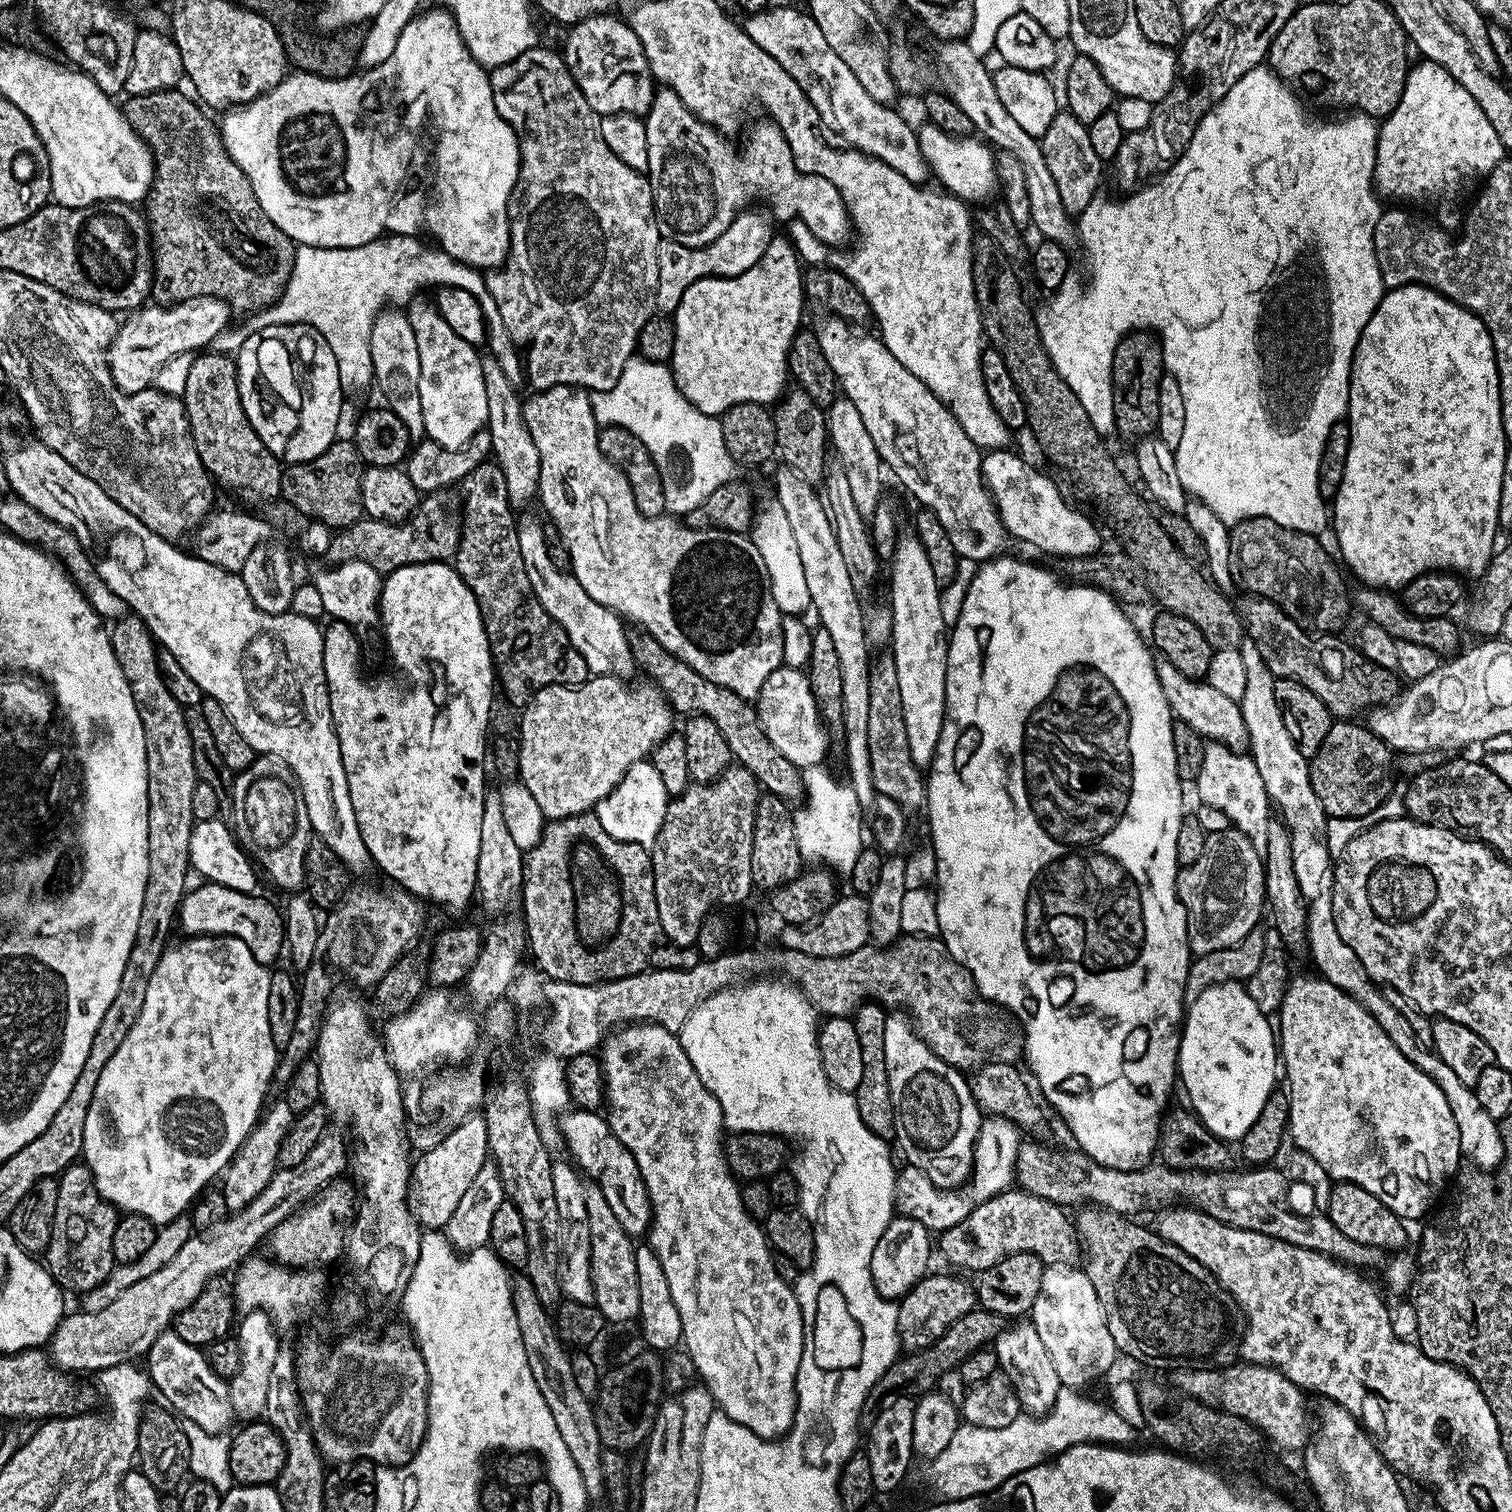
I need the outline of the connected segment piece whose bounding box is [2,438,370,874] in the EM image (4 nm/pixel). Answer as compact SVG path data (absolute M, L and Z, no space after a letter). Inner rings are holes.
M38 438L25 444L12 444L4 452L2 467L6 470L8 488L34 506L40 514L46 514L58 526L66 526L82 542L92 555L102 582L122 598L125 609L131 615L146 622L152 639L163 651L174 654L182 670L198 682L205 697L222 702L222 710L230 714L238 734L250 742L261 757L275 758L291 775L304 797L305 814L310 818L313 833L348 868L349 873L364 872L370 868L366 842L358 830L358 818L354 818L354 802L350 802L350 790L346 782L346 770L342 766L342 750L330 714L330 694L324 669L324 633L321 625L310 618L302 618L292 611L263 612L254 606L244 585L244 579L235 572L227 572L210 562L200 559L191 551L183 552L173 541L154 534L130 510L118 506L98 482L86 478L62 454L50 450Z

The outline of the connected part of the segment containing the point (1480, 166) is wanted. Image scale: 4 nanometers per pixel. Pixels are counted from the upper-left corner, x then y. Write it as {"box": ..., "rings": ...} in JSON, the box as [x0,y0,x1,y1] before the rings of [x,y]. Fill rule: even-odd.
{"box":[1372,60,1506,230],"rings":[[[1424,60],[1419,63],[1420,64],[1413,63],[1411,67],[1409,67],[1408,77],[1404,83],[1402,98],[1398,102],[1398,106],[1394,106],[1392,113],[1383,117],[1382,123],[1379,125],[1376,134],[1376,166],[1374,168],[1374,178],[1372,182],[1377,193],[1379,193],[1385,201],[1392,200],[1388,202],[1399,202],[1404,206],[1412,206],[1408,204],[1429,204],[1430,207],[1436,208],[1437,216],[1434,216],[1435,223],[1439,224],[1440,227],[1445,230],[1452,230],[1452,227],[1454,227],[1455,224],[1457,227],[1462,220],[1461,213],[1456,213],[1455,204],[1459,202],[1460,195],[1463,194],[1464,188],[1474,187],[1473,189],[1475,189],[1478,182],[1483,181],[1492,173],[1494,166],[1498,166],[1498,162],[1505,159],[1506,153],[1502,146],[1502,138],[1498,138],[1498,133],[1494,131],[1494,126],[1490,126],[1490,118],[1486,118],[1486,114],[1482,114],[1482,106],[1478,106],[1478,102],[1474,102],[1474,97],[1472,97],[1465,88],[1458,86],[1458,82],[1454,82],[1454,78],[1450,78],[1450,74],[1446,74],[1446,70],[1442,70],[1442,66],[1438,66],[1429,60]]]}

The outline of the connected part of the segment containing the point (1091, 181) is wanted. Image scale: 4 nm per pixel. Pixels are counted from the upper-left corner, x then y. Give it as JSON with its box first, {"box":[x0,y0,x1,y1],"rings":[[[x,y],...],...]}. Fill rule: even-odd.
{"box":[1039,110,1102,217],"rings":[[[1060,110],[1050,122],[1046,134],[1039,137],[1039,141],[1042,154],[1046,158],[1046,166],[1054,178],[1054,183],[1058,185],[1058,194],[1062,197],[1062,206],[1066,206],[1069,216],[1079,217],[1080,213],[1086,210],[1086,206],[1090,206],[1090,202],[1097,199],[1099,192],[1096,191],[1100,188],[1100,168],[1102,168],[1102,162],[1098,158],[1098,154],[1094,154],[1094,146],[1090,143],[1088,125],[1078,122],[1078,118],[1074,118],[1072,112]]]}

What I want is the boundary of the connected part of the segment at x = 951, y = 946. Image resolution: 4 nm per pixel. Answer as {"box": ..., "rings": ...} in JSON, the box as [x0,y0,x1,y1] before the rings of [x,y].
{"box":[926,554,1194,1170],"rings":[[[1001,554],[991,560],[985,560],[977,567],[976,576],[970,582],[970,590],[966,590],[966,602],[962,602],[962,614],[958,614],[958,622],[951,625],[950,628],[944,725],[942,726],[942,734],[938,738],[936,753],[926,772],[928,786],[926,813],[928,812],[928,828],[932,831],[932,846],[930,848],[935,853],[937,864],[934,884],[937,889],[940,887],[940,890],[938,889],[935,893],[938,926],[940,927],[938,936],[944,941],[945,946],[950,950],[950,954],[954,954],[957,962],[972,975],[972,981],[976,984],[977,990],[986,999],[995,1000],[996,1003],[1008,1009],[1019,1020],[1021,1028],[1024,1029],[1023,1059],[1028,1060],[1029,1069],[1027,1068],[1027,1071],[1030,1076],[1030,1071],[1032,1071],[1033,1077],[1031,1076],[1031,1079],[1038,1085],[1039,1095],[1046,1101],[1047,1107],[1051,1111],[1053,1108],[1068,1123],[1068,1128],[1072,1131],[1073,1138],[1076,1139],[1075,1147],[1087,1156],[1091,1156],[1094,1162],[1098,1162],[1107,1168],[1134,1170],[1145,1167],[1157,1151],[1162,1135],[1164,1107],[1167,1106],[1168,1100],[1170,1104],[1170,1097],[1173,1095],[1174,1085],[1178,1080],[1180,1038],[1186,1015],[1184,991],[1186,990],[1188,968],[1194,959],[1188,941],[1188,915],[1182,906],[1180,897],[1176,894],[1178,830],[1185,816],[1182,812],[1181,795],[1179,794],[1180,779],[1174,762],[1174,734],[1172,733],[1174,717],[1172,708],[1166,702],[1166,694],[1158,682],[1157,661],[1152,660],[1152,656],[1154,657],[1153,649],[1146,643],[1145,637],[1144,640],[1140,637],[1139,630],[1132,625],[1131,618],[1124,613],[1127,611],[1110,593],[1104,592],[1100,588],[1094,588],[1090,584],[1065,582],[1055,571],[1052,571],[1053,573],[1047,572],[1046,569],[1039,568],[1036,564],[1027,564],[1024,560],[1015,560],[1014,557],[1008,555]]]}

